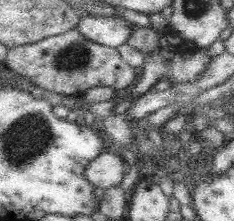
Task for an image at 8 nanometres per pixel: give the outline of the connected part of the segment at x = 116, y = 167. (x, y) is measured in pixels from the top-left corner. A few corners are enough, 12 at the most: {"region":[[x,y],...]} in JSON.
{"region":[[104,151],[86,169],[99,188],[119,185],[125,177],[123,157]]}

